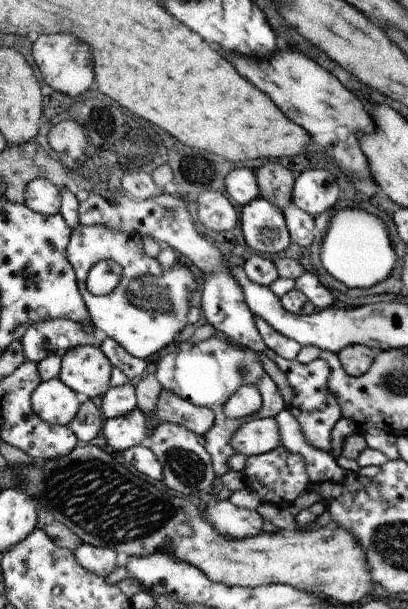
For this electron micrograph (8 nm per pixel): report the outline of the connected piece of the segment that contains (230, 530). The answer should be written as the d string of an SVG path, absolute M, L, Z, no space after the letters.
M230 500L218 501L217 505L208 505L203 514L224 537L244 539L256 537L263 532L264 519L258 511L242 508Z

